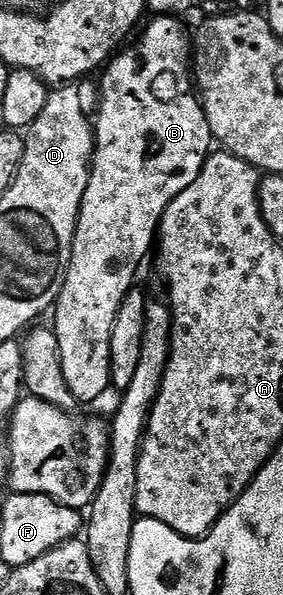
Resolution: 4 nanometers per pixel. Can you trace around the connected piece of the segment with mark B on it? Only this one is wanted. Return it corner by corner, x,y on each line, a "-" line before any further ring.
155,16
150,20
152,22
147,27
145,27
146,25
142,27
142,30
144,29
143,39
136,46
129,47
127,51
124,49
122,52
116,53
106,63
105,69
102,71
102,74
104,73
103,103
99,106
99,115
94,115
93,118
96,145
95,157
91,159
89,184
85,188
85,196
79,209
79,223
75,229
75,239
71,249
71,263
67,269
65,284
61,288
59,299
55,301
53,307
53,315
55,314
53,329
57,336
57,344
61,348
61,368
65,372
65,380
69,384
69,392
73,392
76,403
79,404
95,402
106,390
110,391
112,389
111,369
109,368
109,340
113,332
113,320
121,308
121,300
125,300
127,293
136,285
135,273
138,272
139,265
143,262
143,257
150,250
152,253
153,241
165,208
177,195
185,192
185,188
189,188
189,184
193,184
193,180
197,180
197,176
203,171
203,166
207,162
208,154
212,153
213,150
209,120
205,116
203,103
198,93
193,89
193,82
189,77
189,63
193,58
193,42
189,37
189,30
187,34
186,28
179,23
182,21
175,16

